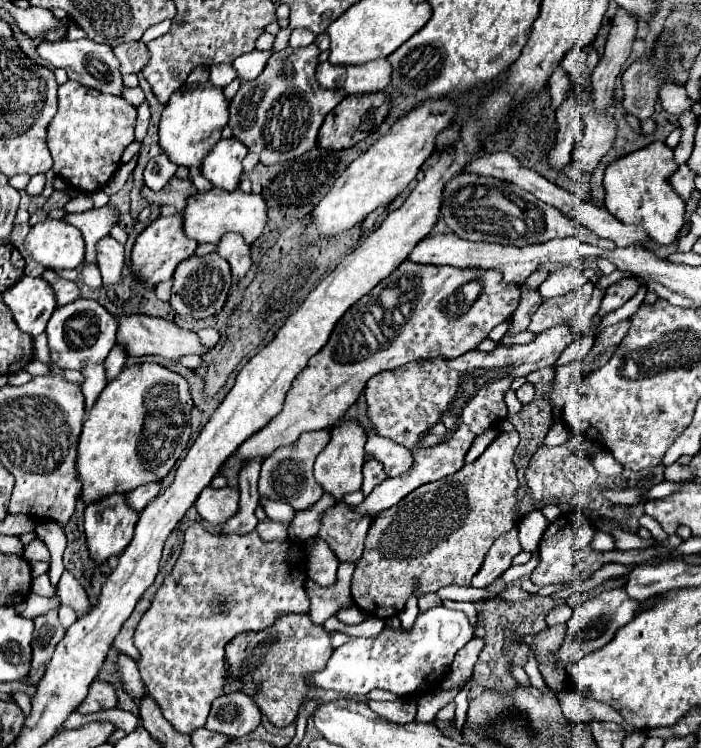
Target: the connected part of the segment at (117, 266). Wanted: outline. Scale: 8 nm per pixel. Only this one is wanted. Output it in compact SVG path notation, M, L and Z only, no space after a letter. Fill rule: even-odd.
M106 237L106 241L98 245L98 269L106 285L116 285L122 281L124 261L124 247L116 239Z

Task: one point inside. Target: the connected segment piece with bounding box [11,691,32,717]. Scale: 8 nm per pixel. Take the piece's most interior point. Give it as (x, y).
(21, 698)

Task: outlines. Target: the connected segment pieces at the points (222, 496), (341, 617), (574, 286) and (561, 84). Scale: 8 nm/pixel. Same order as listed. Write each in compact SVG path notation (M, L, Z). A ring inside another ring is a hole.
M206 487L196 501L196 509L208 523L220 525L238 513L238 499L240 499L238 489L224 487L216 491L212 487Z
M352 607L352 609L342 609L340 613L336 613L336 617L338 617L338 621L342 621L346 625L356 625L356 623L364 621L366 615L358 607Z
M562 267L550 273L550 277L540 285L540 295L544 299L566 295L570 291L578 291L586 283L586 277L578 267Z
M556 69L554 71L554 77L550 77L550 107L556 111L564 99L566 99L566 93L570 89L570 79L566 77L566 73L562 69Z

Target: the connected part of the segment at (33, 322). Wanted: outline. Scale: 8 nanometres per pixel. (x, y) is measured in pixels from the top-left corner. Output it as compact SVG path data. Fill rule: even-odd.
M22 275L6 293L2 301L8 305L18 329L36 337L46 329L46 323L56 309L56 297L42 277Z

